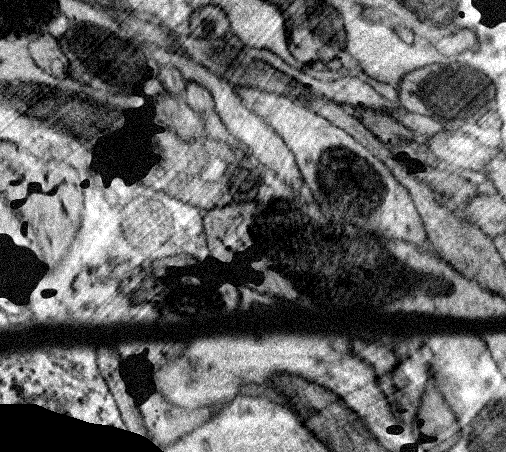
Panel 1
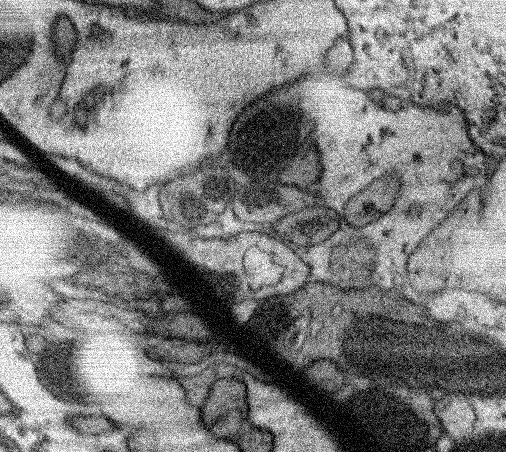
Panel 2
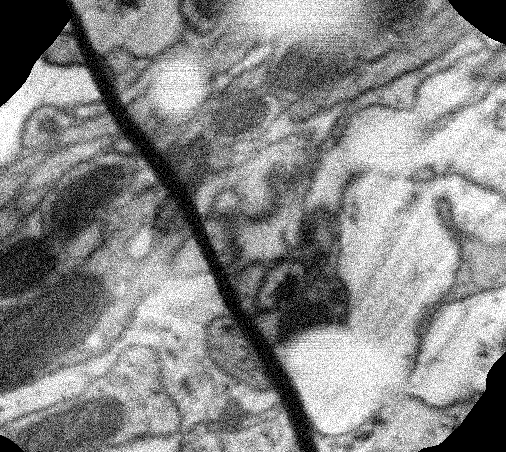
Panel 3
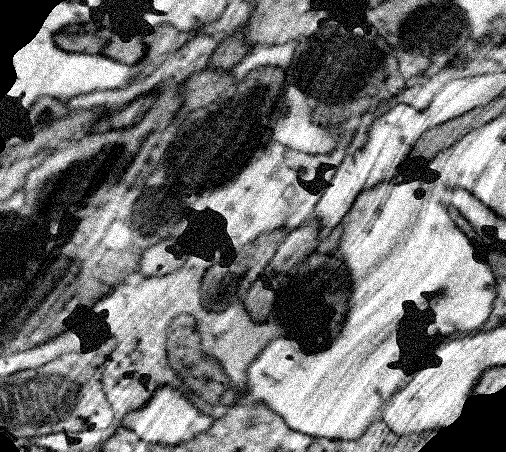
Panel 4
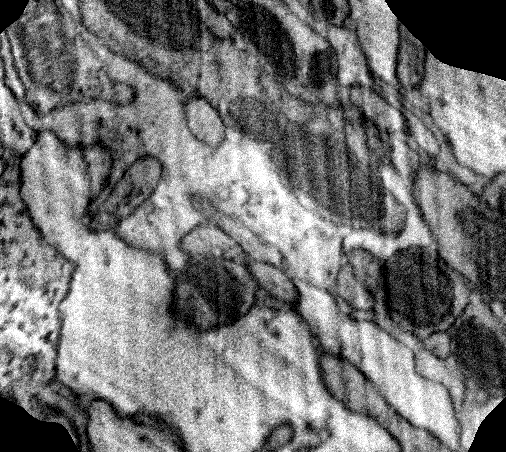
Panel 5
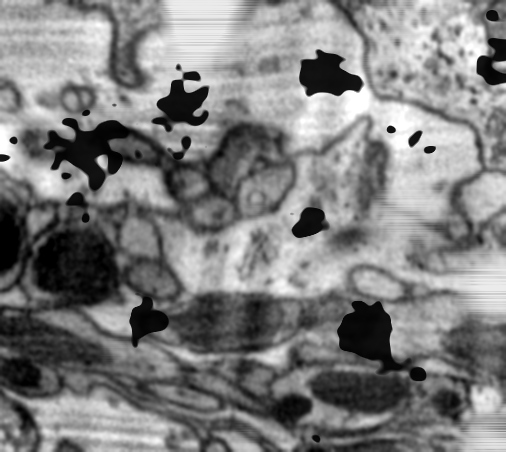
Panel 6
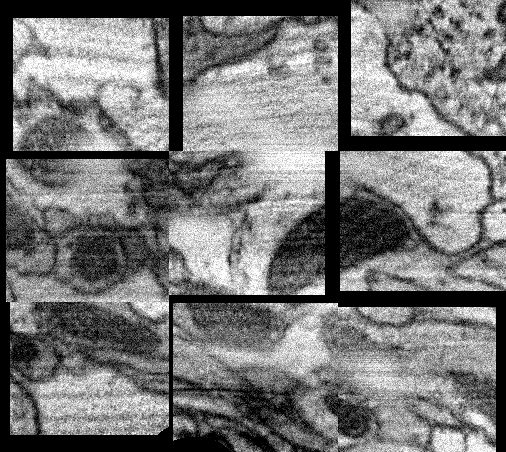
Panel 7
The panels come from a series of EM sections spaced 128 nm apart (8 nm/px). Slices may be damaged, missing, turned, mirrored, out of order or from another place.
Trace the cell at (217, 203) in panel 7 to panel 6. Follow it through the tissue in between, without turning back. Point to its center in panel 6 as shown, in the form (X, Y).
(273, 181)

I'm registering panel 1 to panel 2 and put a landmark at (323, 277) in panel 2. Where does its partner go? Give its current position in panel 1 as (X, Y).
(178, 209)

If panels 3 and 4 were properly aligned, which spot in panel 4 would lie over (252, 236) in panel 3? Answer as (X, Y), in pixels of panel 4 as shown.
(262, 228)

